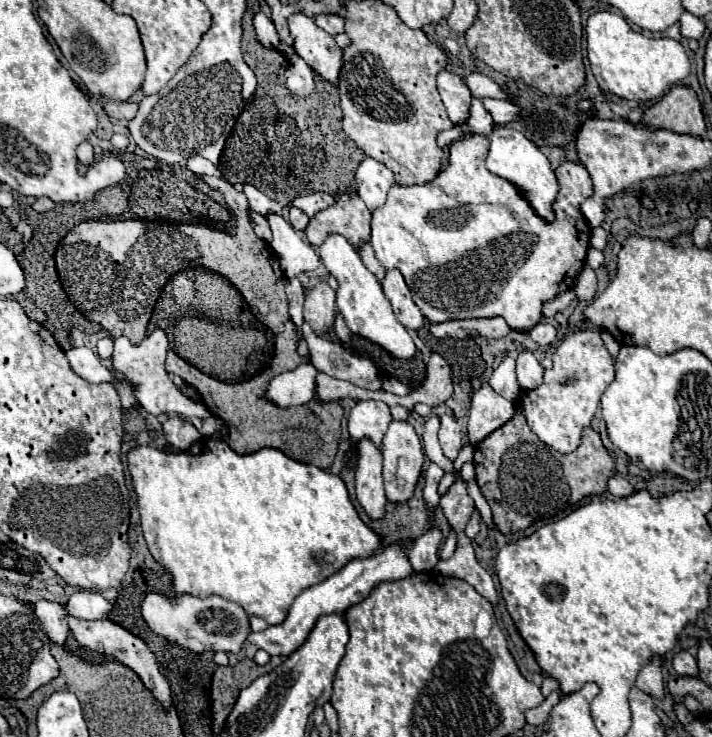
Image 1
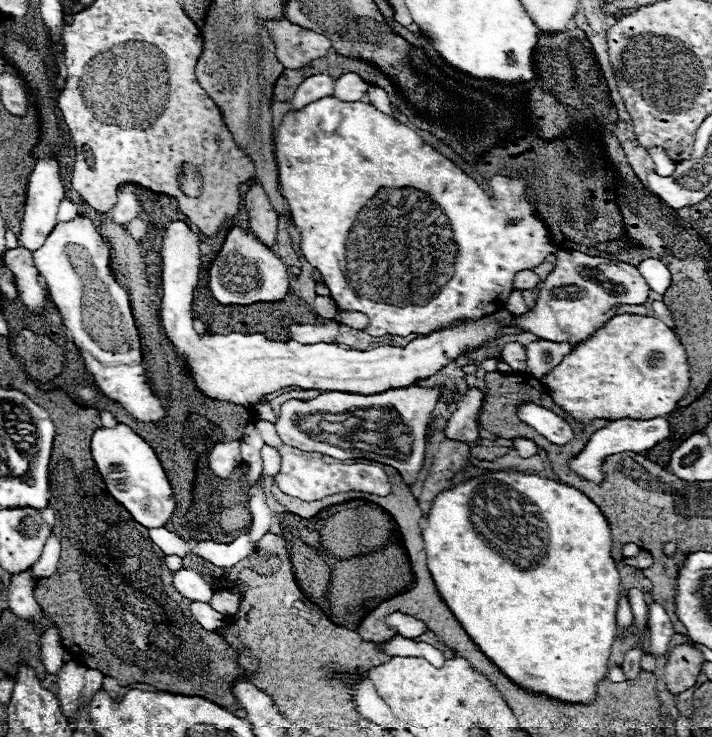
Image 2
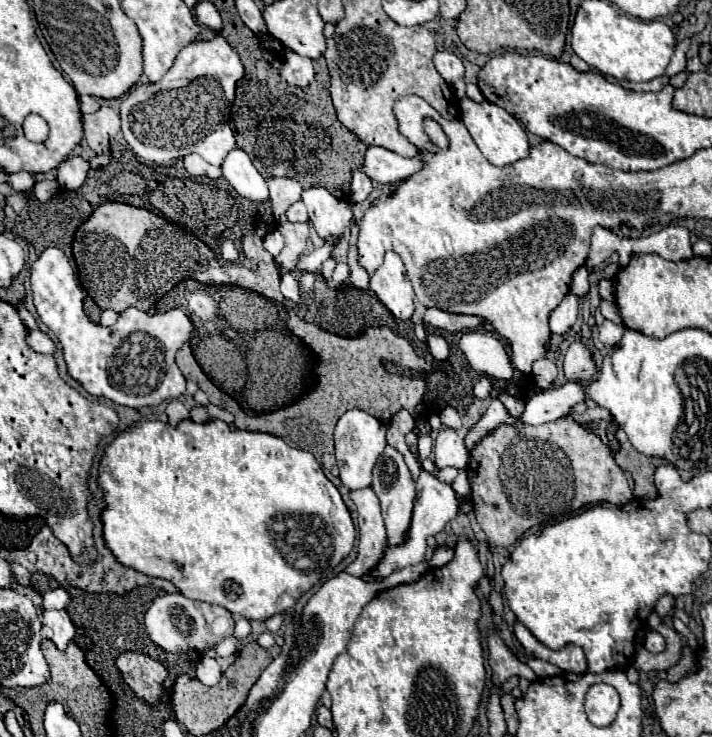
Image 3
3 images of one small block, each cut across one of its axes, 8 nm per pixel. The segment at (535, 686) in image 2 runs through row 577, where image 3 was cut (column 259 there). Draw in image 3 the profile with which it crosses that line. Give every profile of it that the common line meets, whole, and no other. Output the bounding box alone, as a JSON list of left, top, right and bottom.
[98,420,354,620]

